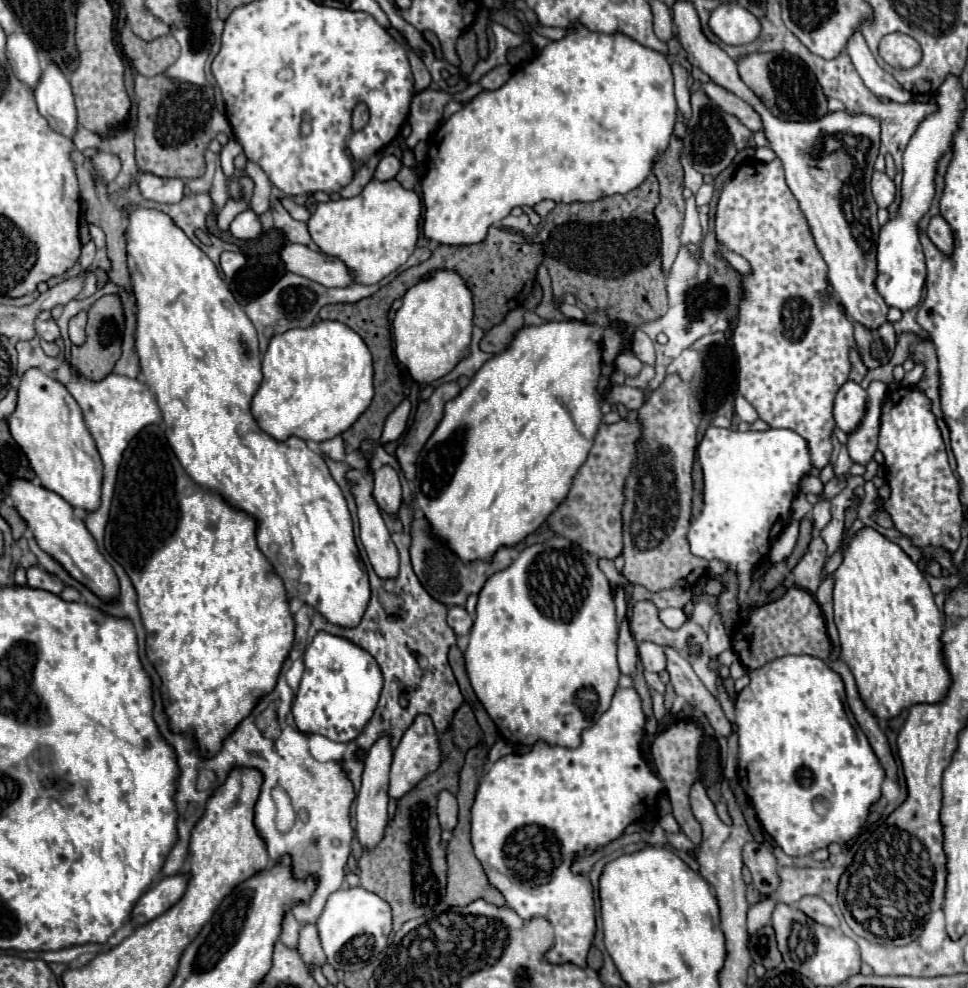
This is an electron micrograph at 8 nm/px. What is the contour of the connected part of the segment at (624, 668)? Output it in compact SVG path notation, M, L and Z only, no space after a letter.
M627 617L619 623L619 669L625 675L633 675L635 673L635 665L637 665L637 641L633 639L631 631L629 631L629 621Z

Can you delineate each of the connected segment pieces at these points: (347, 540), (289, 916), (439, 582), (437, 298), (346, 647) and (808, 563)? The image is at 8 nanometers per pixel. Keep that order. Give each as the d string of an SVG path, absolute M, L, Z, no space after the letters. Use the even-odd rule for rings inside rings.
M143 207L135 209L133 213L129 213L129 225L127 225L127 231L125 231L125 239L127 239L129 273L131 273L133 291L135 291L135 297L137 297L137 343L135 343L135 349L137 349L137 357L139 357L139 365L141 365L141 375L157 395L157 403L159 403L159 409L163 413L165 435L167 435L167 441L169 441L173 453L177 455L179 463L185 467L185 471L189 473L189 477L195 483L199 483L205 489L213 489L213 491L221 493L233 507L243 509L245 513L249 513L251 517L257 519L257 523L259 523L257 545L263 551L263 555L271 561L271 565L275 567L277 575L283 579L289 599L299 597L301 601L311 605L315 611L319 611L323 617L327 617L331 623L337 623L341 627L355 627L361 621L361 615L365 613L371 589L369 589L367 573L363 571L361 561L359 561L359 551L357 551L357 545L355 545L353 521L351 521L351 513L347 509L347 501L345 501L339 485L331 477L325 461L321 459L321 455L313 453L303 439L289 437L285 441L277 441L271 435L267 435L257 425L257 421L253 419L253 415L251 415L251 399L253 399L255 391L259 389L259 383L263 381L263 375L261 375L261 351L259 351L257 331L255 331L253 323L249 321L249 317L245 315L241 305L235 301L235 297L229 291L229 287L225 285L225 281L219 277L217 267L213 265L213 261L193 241L189 241L189 237L179 227L173 225L169 215L165 215L161 211L155 211L155 209L143 209Z
M287 911L283 915L283 925L281 925L281 935L279 939L287 945L287 947L297 947L297 937L299 937L301 925L297 923L297 919L293 919L293 913Z
M413 517L411 519L411 565L413 565L413 571L415 575L419 577L423 589L439 603L447 605L447 607L455 607L455 605L465 605L467 601L467 595L471 593L479 593L483 583L487 581L487 577L491 577L493 573L505 569L511 565L513 561L513 553L509 547L501 547L491 561L471 561L471 563L463 563L453 551L451 547L435 537L431 533L433 529L429 527L429 521L425 517Z
M437 269L437 271L429 273L427 279L415 283L403 295L403 305L395 313L395 319L393 319L395 355L409 369L409 373L415 381L431 383L431 381L447 375L469 353L471 327L473 327L473 293L469 291L465 279L461 279L461 275L457 275L455 271Z
M319 631L305 651L305 673L293 701L293 719L299 731L321 733L331 741L349 743L361 735L379 701L383 675L377 661L349 639Z
M817 535L809 543L809 549L803 555L803 559L793 569L795 585L809 591L809 593L815 593L819 583L821 583L821 571L823 571L823 565L825 565L825 557L827 557L825 541Z

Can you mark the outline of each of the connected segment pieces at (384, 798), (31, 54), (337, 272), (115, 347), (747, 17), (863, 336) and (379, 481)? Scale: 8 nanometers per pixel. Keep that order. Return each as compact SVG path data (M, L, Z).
M387 735L379 737L373 747L369 749L367 757L365 757L365 767L363 767L363 775L361 775L361 789L357 793L357 837L361 841L361 845L365 847L375 847L381 841L381 835L385 831L387 825L387 803L389 803L389 767L393 761L393 747L391 747L391 739Z
M15 31L7 35L7 59L19 81L23 81L29 87L35 87L39 83L41 65L37 59L35 43L27 33Z
M289 243L281 251L287 271L321 283L323 287L347 287L353 283L351 271L337 257L311 251L305 245Z
M111 293L111 295L103 295L99 301L95 301L87 313L89 313L87 327L85 327L87 341L85 341L85 345L71 349L71 367L85 379L101 381L105 375L113 373L113 367L115 367L117 359L121 357L121 341L123 341L123 329L125 329L123 305L121 305L119 295Z
M737 1L721 3L711 13L709 27L727 45L751 43L761 33L759 19L751 11L745 11Z
M855 323L855 341L865 367L875 369L879 365L885 365L891 359L897 339L891 323L885 323L873 331Z
M381 465L373 473L373 497L383 511L387 513L399 511L401 481L399 481L399 473L391 465Z

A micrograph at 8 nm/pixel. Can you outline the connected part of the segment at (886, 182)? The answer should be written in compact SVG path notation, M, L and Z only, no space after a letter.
M873 171L873 179L871 179L871 191L873 191L873 199L879 207L887 209L895 197L895 183L881 171Z

